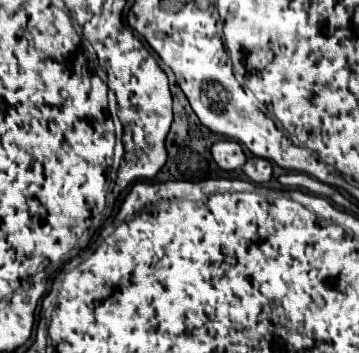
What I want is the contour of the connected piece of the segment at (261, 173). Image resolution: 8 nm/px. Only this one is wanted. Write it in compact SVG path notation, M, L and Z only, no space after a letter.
M249 158L243 166L243 172L253 184L265 184L271 178L271 162L263 158Z

